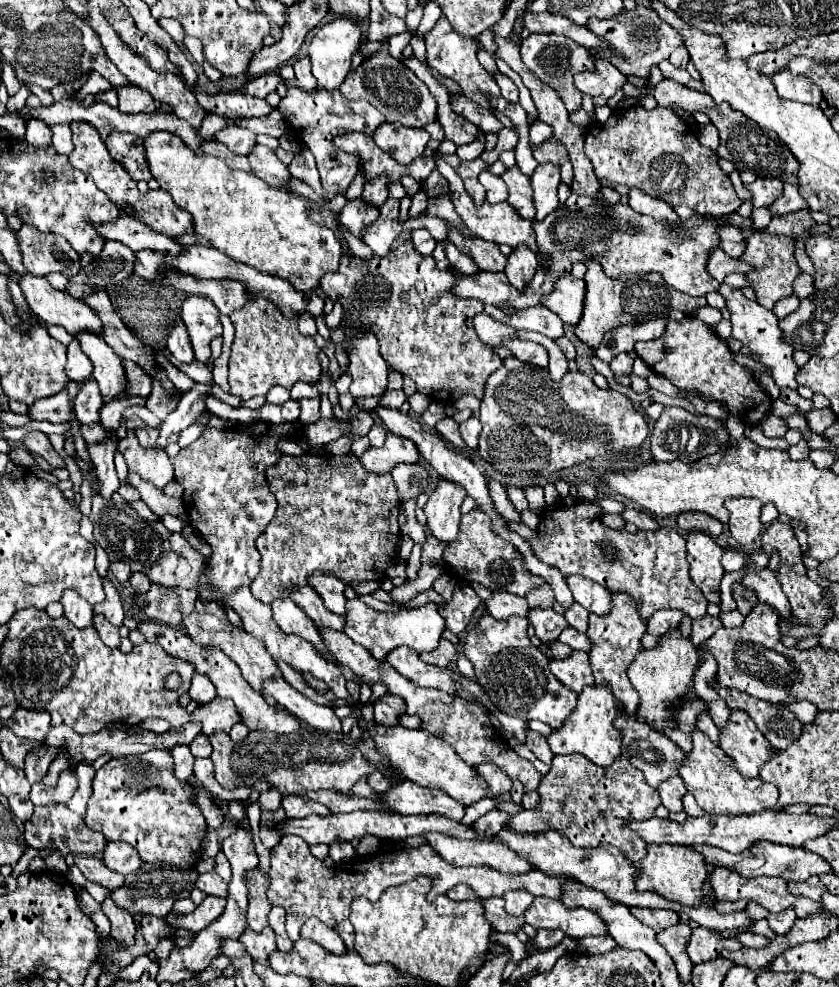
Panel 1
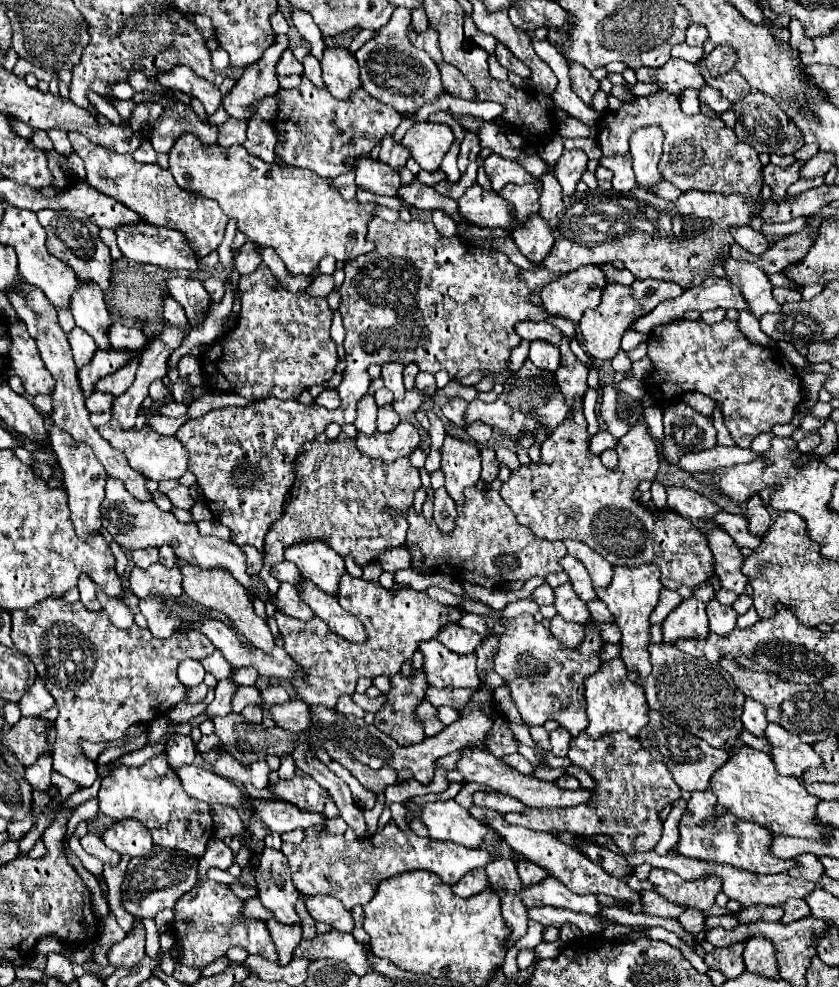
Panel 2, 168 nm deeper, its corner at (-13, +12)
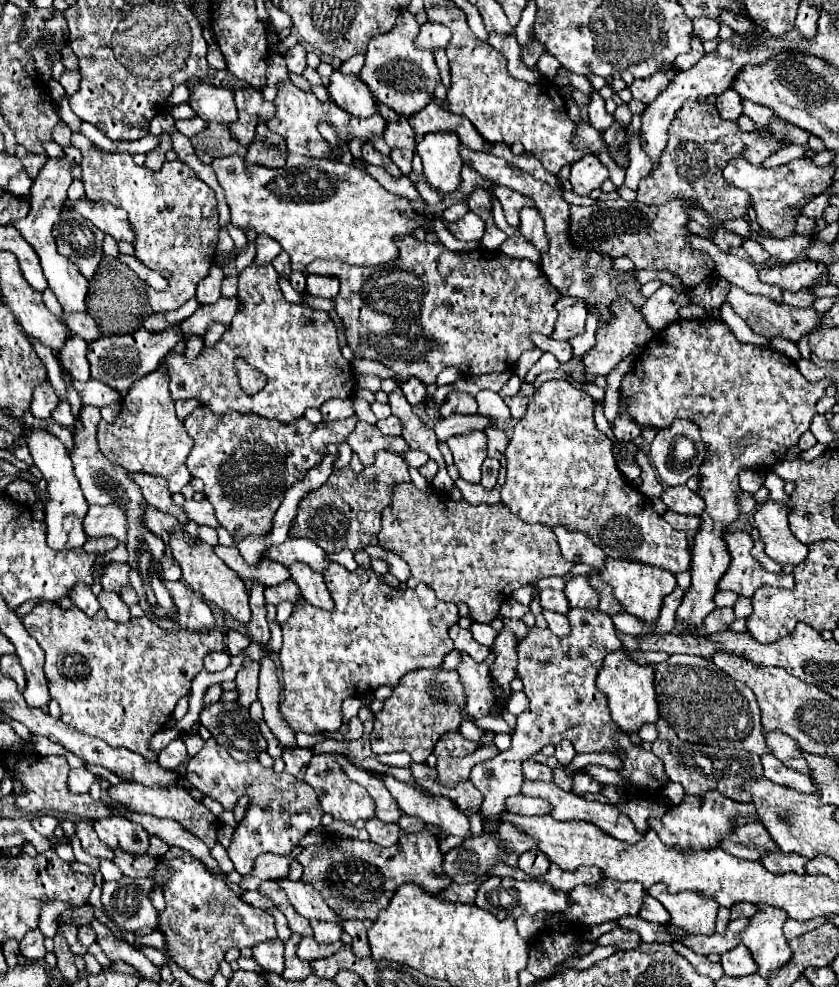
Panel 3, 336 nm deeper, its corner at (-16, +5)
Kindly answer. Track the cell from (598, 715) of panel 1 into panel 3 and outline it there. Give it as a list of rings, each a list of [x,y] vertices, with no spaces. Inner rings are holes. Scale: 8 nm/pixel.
[[[612,651],[604,657],[604,665],[598,673],[596,685],[604,695],[608,697],[608,707],[612,713],[612,719],[618,727],[622,727],[624,733],[638,731],[646,723],[656,723],[658,703],[656,703],[656,691],[654,691],[654,667],[652,665],[638,665],[628,657],[626,651]]]

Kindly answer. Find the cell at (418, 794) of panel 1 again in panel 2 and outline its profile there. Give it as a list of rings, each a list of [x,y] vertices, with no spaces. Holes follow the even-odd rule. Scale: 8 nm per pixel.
[[[479,790],[473,794],[473,804],[475,806],[483,806],[483,808],[491,808],[497,810],[501,814],[507,812],[521,812],[525,808],[523,802],[517,802],[515,798],[509,798],[507,794],[499,794],[499,792],[489,792],[489,790]]]

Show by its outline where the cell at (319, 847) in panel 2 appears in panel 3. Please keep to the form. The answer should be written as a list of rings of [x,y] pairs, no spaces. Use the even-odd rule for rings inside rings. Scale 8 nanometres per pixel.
[[[420,829],[414,835],[402,831],[400,841],[386,849],[372,845],[372,841],[328,837],[318,845],[308,845],[296,859],[304,867],[304,883],[314,885],[342,921],[376,921],[378,913],[388,907],[394,891],[402,883],[416,883],[432,895],[436,895],[436,889],[446,889],[450,881],[448,877],[440,877],[440,857],[442,853],[436,845],[436,837],[426,829]]]

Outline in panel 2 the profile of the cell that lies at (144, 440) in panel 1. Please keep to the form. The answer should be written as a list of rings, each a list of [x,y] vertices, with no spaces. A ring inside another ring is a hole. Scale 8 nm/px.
[[[169,402],[169,404],[161,406],[159,410],[161,410],[161,414],[167,416],[167,418],[179,418],[179,416],[185,416],[187,406],[185,406],[185,404],[179,404],[179,402]]]

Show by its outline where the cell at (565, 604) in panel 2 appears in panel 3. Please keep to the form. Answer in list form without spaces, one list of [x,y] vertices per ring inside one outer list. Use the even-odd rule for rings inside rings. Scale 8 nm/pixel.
[[[578,575],[578,577],[570,579],[566,583],[564,593],[566,593],[572,609],[574,607],[580,607],[580,609],[598,609],[598,603],[600,603],[598,591],[590,585],[588,577],[584,577],[584,575]]]

